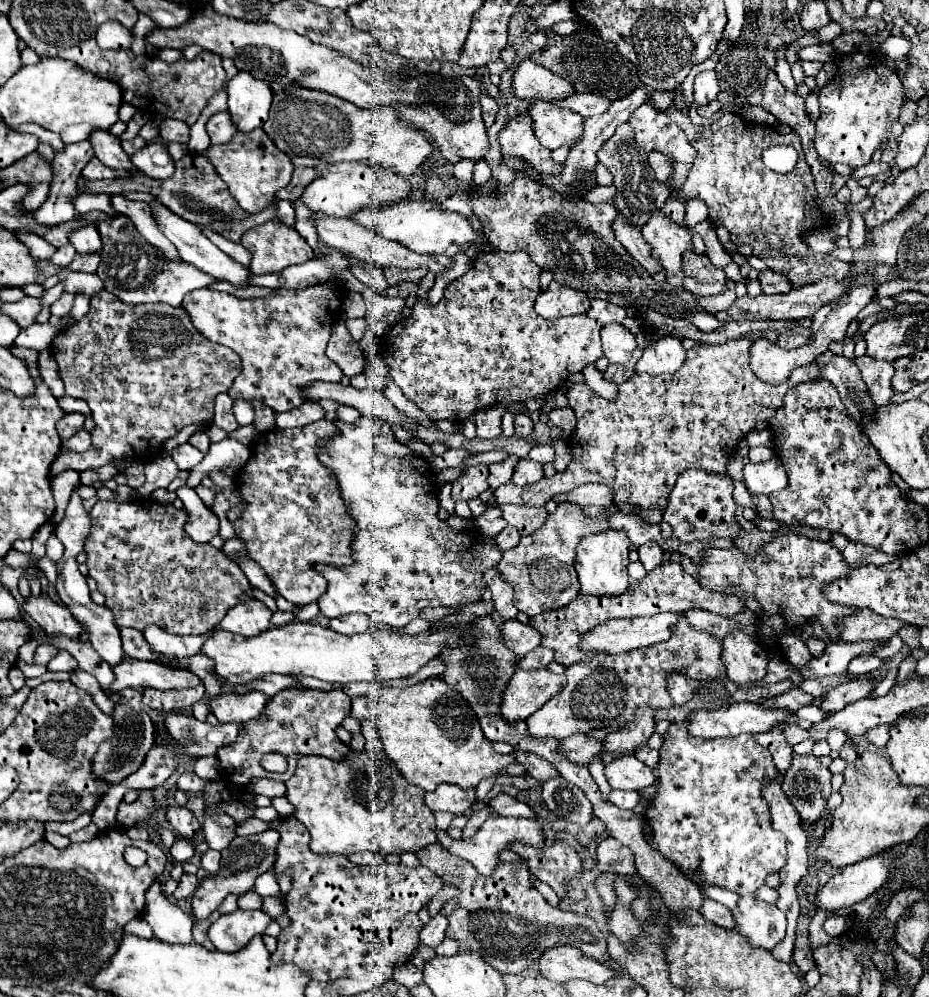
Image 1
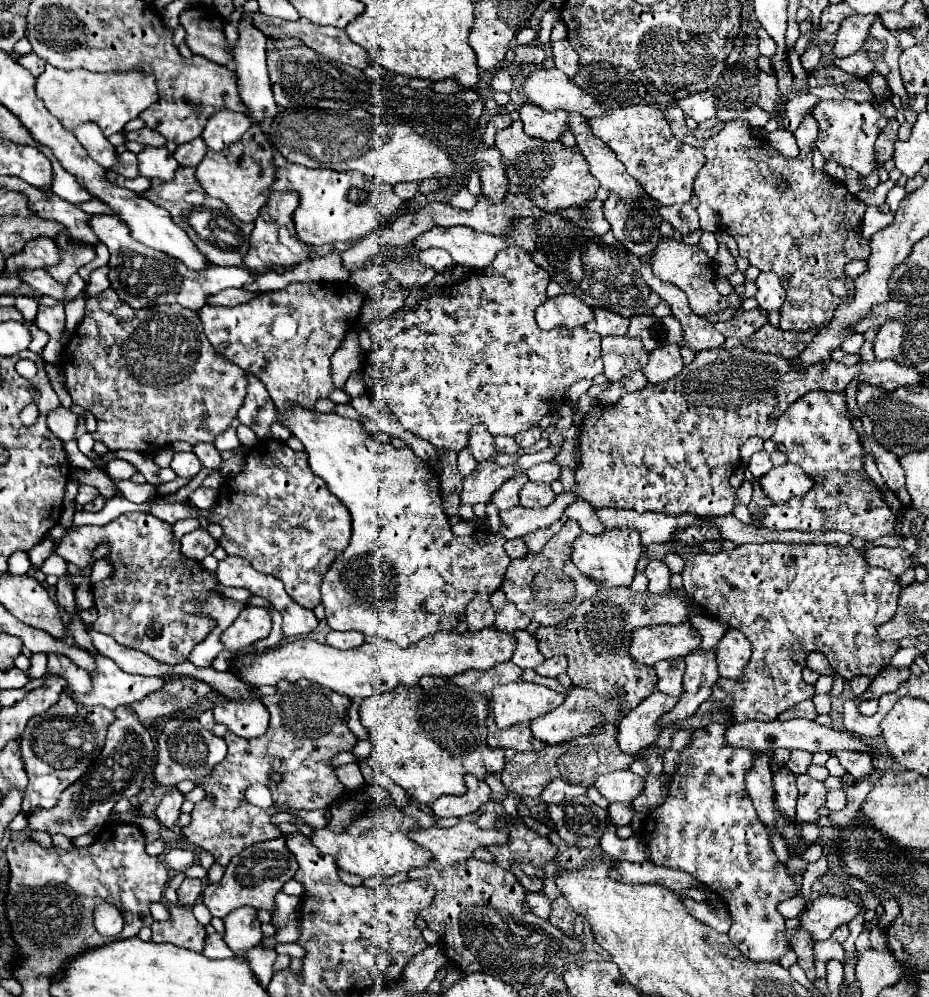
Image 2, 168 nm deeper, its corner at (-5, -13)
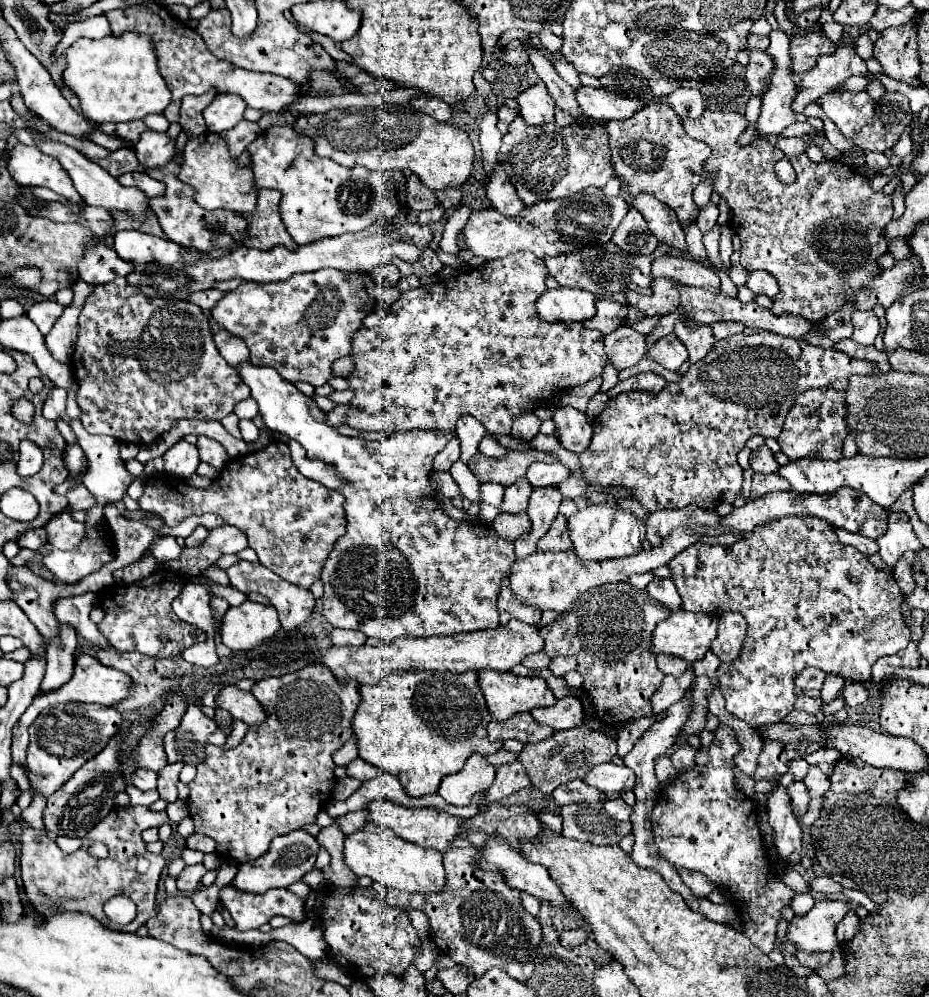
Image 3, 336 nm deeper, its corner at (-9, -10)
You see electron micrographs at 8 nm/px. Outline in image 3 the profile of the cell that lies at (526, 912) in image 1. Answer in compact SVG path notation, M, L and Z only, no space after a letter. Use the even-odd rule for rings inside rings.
M451 849L445 853L447 885L439 893L407 893L389 889L387 903L401 909L417 909L429 917L431 939L439 951L451 957L457 965L463 965L481 977L491 967L501 967L511 977L527 981L535 967L535 957L541 941L541 925L531 917L521 901L519 891L511 889L501 873L473 867L473 857L479 849Z

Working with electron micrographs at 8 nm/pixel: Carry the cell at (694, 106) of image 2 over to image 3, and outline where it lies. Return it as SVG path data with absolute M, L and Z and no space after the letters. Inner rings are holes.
M675 89L665 97L665 103L679 117L701 117L705 111L705 99L697 89Z

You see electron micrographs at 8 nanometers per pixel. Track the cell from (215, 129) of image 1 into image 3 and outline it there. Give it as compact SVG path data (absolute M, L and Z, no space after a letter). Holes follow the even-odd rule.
M219 93L209 107L203 109L203 117L207 123L207 131L219 133L225 129L233 129L241 119L247 105L239 95L233 93Z

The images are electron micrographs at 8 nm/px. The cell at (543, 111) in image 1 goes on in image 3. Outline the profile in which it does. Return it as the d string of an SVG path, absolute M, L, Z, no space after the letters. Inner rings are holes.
M543 81L519 93L517 103L519 103L519 115L525 119L527 125L543 125L543 123L555 121L555 115L553 115L555 101L547 93L547 87Z

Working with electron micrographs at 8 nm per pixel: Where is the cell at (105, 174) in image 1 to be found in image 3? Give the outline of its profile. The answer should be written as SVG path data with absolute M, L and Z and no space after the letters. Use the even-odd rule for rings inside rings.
M131 173L129 175L133 179L133 187L141 189L143 193L147 193L147 197L159 197L165 193L165 185L161 181L151 179L147 173Z

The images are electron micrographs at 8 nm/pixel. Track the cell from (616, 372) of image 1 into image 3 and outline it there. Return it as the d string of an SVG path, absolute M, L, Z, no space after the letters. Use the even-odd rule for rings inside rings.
M643 371L635 377L629 377L625 381L619 381L611 391L609 391L609 397L617 397L619 393L625 393L625 391L645 391L645 393L661 393L663 389L667 387L667 381L653 373L653 371Z

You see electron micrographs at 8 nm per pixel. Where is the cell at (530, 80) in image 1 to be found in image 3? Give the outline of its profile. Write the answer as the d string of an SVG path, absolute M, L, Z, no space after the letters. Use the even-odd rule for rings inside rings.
M581 87L575 91L577 103L583 109L587 117L593 119L629 119L633 117L639 109L643 109L643 103L639 99L629 99L621 97L617 93L611 93L603 87L593 89L593 87Z

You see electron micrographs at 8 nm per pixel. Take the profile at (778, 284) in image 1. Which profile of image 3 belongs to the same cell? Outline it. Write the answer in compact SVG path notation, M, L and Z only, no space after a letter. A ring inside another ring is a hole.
M751 271L745 285L747 285L755 295L775 297L775 293L777 293L777 281L775 281L775 277L771 277L767 271Z

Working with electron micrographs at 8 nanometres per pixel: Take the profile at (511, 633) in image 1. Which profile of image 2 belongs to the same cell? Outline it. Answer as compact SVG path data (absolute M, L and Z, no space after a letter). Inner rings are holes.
M519 630L513 634L515 636L515 642L517 642L517 648L515 648L515 654L511 658L513 664L517 664L519 668L527 670L527 668L537 668L539 664L543 664L545 656L539 652L537 648L537 640L525 632L525 630Z

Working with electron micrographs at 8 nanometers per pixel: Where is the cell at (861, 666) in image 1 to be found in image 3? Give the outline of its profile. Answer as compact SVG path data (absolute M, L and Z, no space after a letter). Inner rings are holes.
M849 683L849 685L843 687L843 699L845 699L849 709L859 709L869 699L869 693L867 693L865 685Z

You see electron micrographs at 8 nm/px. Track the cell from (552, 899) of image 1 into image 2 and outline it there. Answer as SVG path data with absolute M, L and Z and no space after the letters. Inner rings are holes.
M535 892L535 894L527 894L527 906L531 908L531 912L535 912L535 916L539 918L549 918L551 916L551 902L545 894Z

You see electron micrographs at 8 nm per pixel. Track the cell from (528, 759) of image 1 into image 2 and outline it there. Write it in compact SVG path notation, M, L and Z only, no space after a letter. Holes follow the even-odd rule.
M551 780L551 782L545 786L545 790L543 790L543 794L541 794L541 800L543 800L545 804L559 804L559 802L563 802L563 800L569 800L569 798L579 796L579 794L585 794L585 792L587 792L587 788L583 788L583 786L567 784L567 782L563 782L563 780Z

